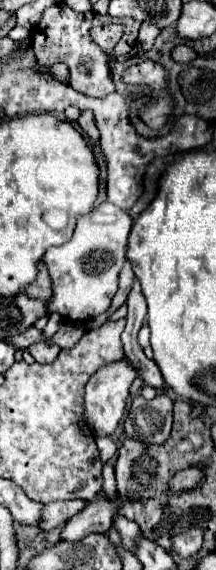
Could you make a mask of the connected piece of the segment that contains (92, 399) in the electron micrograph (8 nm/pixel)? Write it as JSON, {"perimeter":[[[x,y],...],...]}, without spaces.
{"perimeter":[[[122,360],[118,364],[110,364],[104,366],[102,370],[98,370],[90,382],[86,384],[86,394],[84,394],[84,404],[86,404],[86,422],[90,426],[90,430],[96,436],[112,436],[124,416],[126,410],[126,400],[128,400],[128,390],[132,380],[136,378],[136,372]]]}

